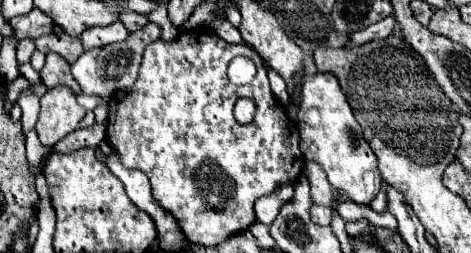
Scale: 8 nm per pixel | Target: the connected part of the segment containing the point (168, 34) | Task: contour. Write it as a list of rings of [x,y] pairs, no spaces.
[[[161,17],[161,21],[153,21],[153,23],[157,23],[159,27],[161,27],[161,39],[163,41],[173,41],[177,35],[179,35],[179,29],[175,29],[171,23],[169,23],[169,19],[167,17]]]

